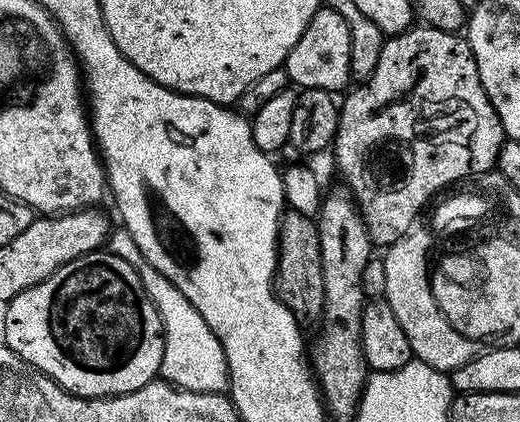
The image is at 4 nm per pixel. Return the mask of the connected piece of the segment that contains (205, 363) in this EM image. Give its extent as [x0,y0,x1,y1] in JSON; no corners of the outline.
[107,230,229,394]

